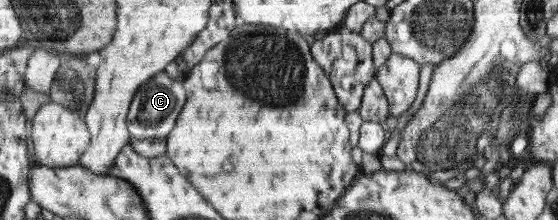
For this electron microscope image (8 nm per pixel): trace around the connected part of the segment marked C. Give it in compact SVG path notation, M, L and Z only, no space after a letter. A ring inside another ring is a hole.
M165 71L155 74L140 86L131 102L130 112L127 114L127 129L130 131L131 138L151 140L167 138L183 110L186 99L183 82L172 80Z

